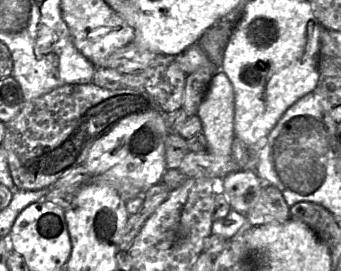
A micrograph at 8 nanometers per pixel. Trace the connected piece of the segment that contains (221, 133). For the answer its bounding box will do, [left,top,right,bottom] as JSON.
[197,70,234,156]

